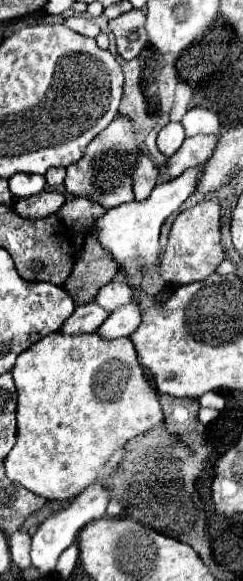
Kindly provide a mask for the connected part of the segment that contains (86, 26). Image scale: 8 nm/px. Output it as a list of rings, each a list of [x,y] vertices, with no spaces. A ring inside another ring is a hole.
[[[71,16],[71,18],[65,20],[65,24],[67,24],[71,30],[75,30],[75,32],[87,36],[87,38],[95,38],[95,36],[101,32],[99,26],[97,26],[93,20],[83,18],[83,16]]]

